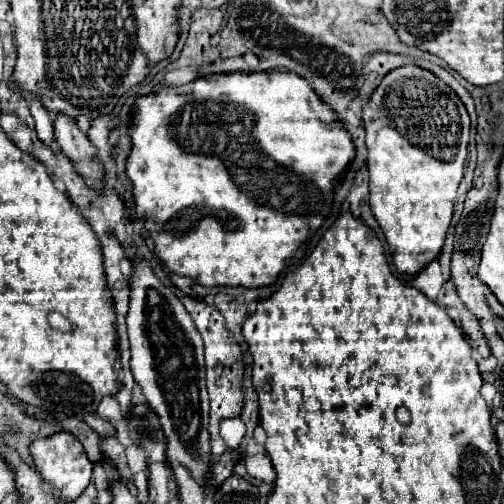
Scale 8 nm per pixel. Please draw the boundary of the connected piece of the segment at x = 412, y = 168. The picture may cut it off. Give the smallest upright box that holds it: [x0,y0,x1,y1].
[363,67,469,275]

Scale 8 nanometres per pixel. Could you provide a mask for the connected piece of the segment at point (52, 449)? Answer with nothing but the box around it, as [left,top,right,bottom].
[31,431,93,503]

